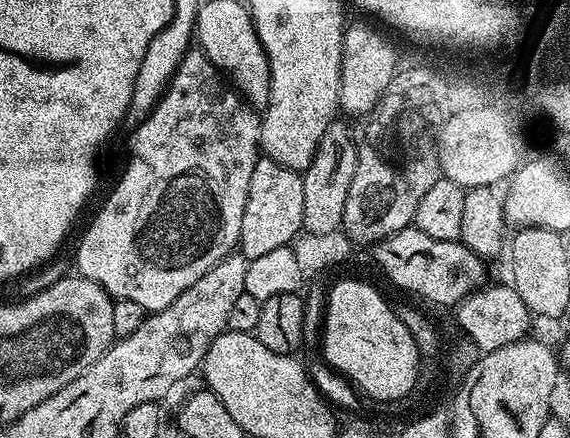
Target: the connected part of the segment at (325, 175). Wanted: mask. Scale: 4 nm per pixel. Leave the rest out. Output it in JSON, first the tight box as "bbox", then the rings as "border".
{"bbox":[302,119,357,235],"border":[[[336,119],[321,137],[312,163],[302,173],[302,182],[304,183],[304,219],[302,225],[305,232],[326,235],[341,228],[344,204],[347,203],[348,190],[355,174],[357,158],[357,142],[353,131],[351,133],[342,119]]]}

